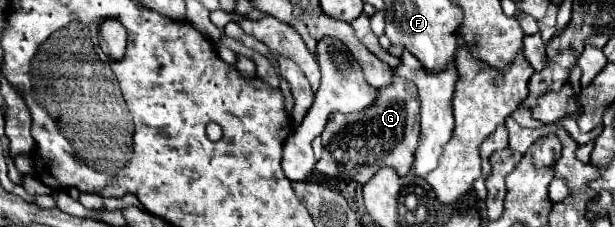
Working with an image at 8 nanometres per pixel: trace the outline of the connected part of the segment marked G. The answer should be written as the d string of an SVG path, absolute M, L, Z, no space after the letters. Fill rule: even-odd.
M393 77L393 83L387 87L377 89L377 99L373 105L369 105L359 115L343 115L333 113L321 133L323 139L323 155L317 161L315 169L325 179L343 179L343 181L355 181L363 185L369 177L373 177L381 167L393 167L397 175L407 175L413 165L413 151L417 147L419 137L419 97L413 83Z

